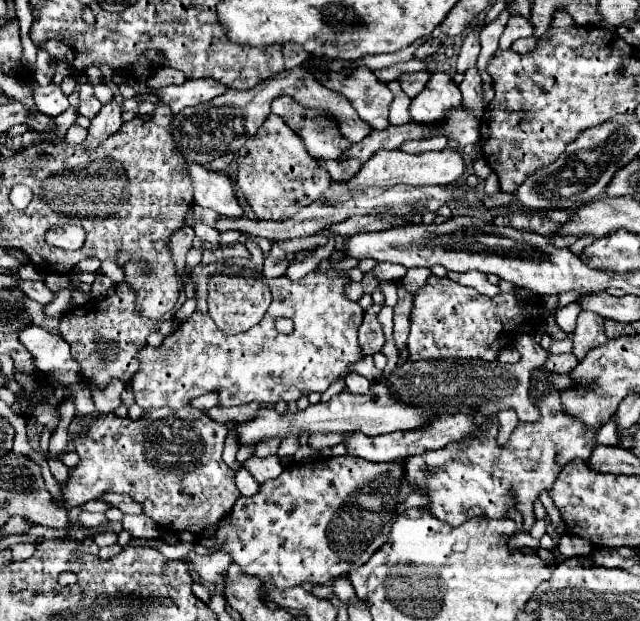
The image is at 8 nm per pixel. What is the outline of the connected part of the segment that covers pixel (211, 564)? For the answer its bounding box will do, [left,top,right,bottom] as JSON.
[188,551,232,601]

